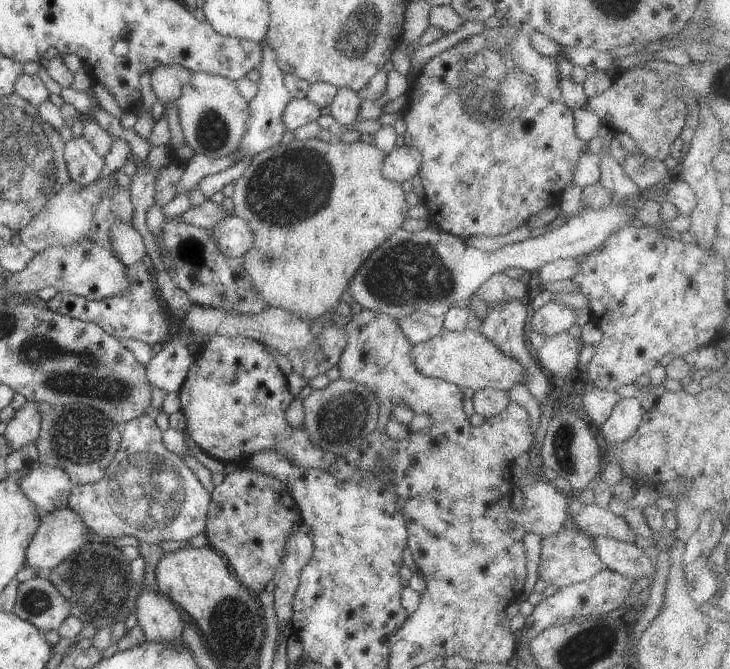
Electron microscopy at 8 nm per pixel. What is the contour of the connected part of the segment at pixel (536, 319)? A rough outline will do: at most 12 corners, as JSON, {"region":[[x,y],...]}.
{"region":[[548,302],[532,316],[531,330],[547,338],[568,331],[576,310]]}

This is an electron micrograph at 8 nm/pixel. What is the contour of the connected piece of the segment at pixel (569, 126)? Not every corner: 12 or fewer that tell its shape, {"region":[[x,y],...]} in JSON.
{"region":[[514,23],[409,81],[428,221],[556,211],[587,142]]}

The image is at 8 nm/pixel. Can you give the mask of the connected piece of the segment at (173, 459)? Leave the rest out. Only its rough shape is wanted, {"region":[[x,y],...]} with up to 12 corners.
{"region":[[146,413],[69,508],[103,537],[205,532],[211,493]]}

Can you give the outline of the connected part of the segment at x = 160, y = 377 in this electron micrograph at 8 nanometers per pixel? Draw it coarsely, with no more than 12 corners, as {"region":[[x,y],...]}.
{"region":[[183,331],[145,365],[152,388],[179,392],[194,361]]}

